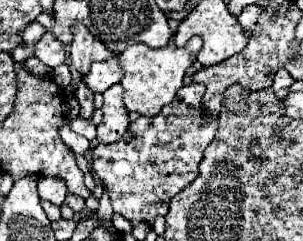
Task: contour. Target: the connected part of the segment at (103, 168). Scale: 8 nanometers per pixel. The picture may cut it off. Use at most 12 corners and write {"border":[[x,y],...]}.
{"border":[[204,84],[92,150],[114,212],[152,224],[218,128]]}

